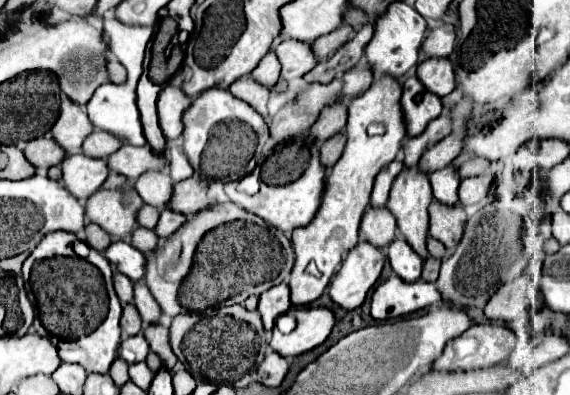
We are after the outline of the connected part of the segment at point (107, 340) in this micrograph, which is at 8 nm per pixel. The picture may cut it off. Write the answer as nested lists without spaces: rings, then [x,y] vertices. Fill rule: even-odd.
[[[120,308],[106,310],[106,314],[100,314],[100,326],[76,340],[50,336],[62,362],[76,362],[84,366],[86,372],[108,372],[120,344],[120,314]]]

